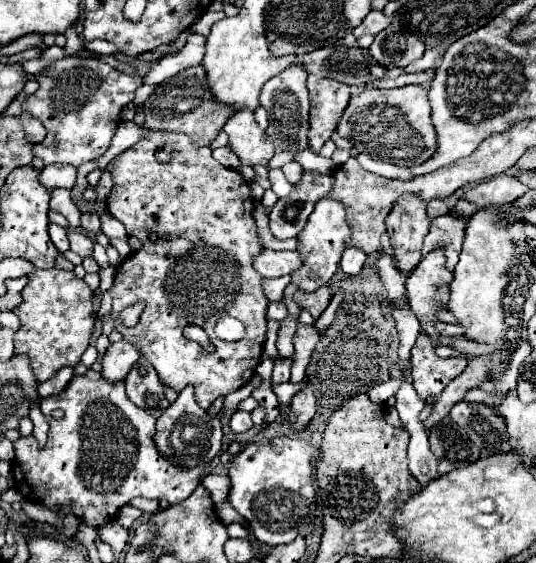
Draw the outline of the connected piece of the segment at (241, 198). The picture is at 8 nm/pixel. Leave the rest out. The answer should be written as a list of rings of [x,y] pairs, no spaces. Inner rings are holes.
[[[146,131],[144,137],[132,145],[130,149],[122,151],[118,157],[114,157],[114,165],[110,169],[112,175],[112,193],[106,199],[106,209],[110,215],[114,215],[120,223],[124,223],[128,235],[134,235],[142,239],[142,249],[138,253],[132,253],[126,261],[120,263],[116,271],[116,281],[110,289],[112,293],[112,319],[116,331],[122,333],[122,337],[132,343],[140,355],[144,355],[154,369],[158,371],[160,381],[174,389],[182,391],[186,385],[194,385],[196,389],[196,401],[202,409],[210,407],[218,397],[224,397],[242,385],[246,385],[256,365],[262,361],[262,345],[266,339],[266,307],[268,299],[262,293],[260,287],[260,273],[252,267],[252,257],[262,251],[260,237],[256,233],[256,223],[252,217],[254,201],[250,197],[248,183],[242,179],[242,175],[236,169],[228,169],[220,165],[212,157],[210,147],[198,147],[192,149],[190,137],[182,133],[160,133],[160,131]],[[164,145],[172,147],[172,153],[178,153],[180,157],[172,157],[168,163],[162,163],[156,159],[156,151],[160,151]],[[156,233],[160,241],[152,243],[148,237]],[[144,299],[146,309],[138,321],[136,327],[128,329],[120,321],[120,311],[134,301]],[[218,317],[236,317],[244,323],[246,335],[244,339],[236,343],[228,343],[216,337],[214,325]],[[186,325],[200,325],[210,341],[216,345],[214,353],[208,353],[200,345],[188,341],[182,335],[182,327]]]

